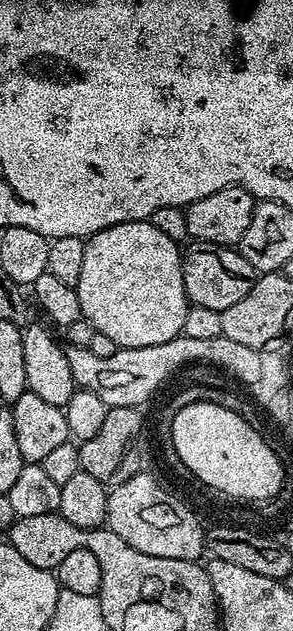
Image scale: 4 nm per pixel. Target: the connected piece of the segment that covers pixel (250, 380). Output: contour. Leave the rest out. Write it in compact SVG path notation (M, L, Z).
M179 336L148 348L119 348L112 356L95 356L89 346L67 345L65 351L68 368L72 368L75 387L96 392L96 396L104 400L107 408L145 407L145 402L169 380L170 374L192 365L193 362L207 362L210 366L219 366L220 369L227 370L236 381L243 382L246 388L253 388L257 381L264 378L261 372L263 355L244 344L236 344L236 340L223 337L216 340L192 340Z

